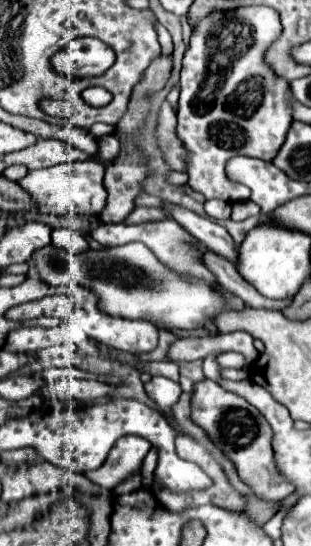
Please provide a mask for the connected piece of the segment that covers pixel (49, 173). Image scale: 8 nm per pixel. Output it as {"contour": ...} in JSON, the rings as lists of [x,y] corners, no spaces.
{"contour":[[[95,160],[89,162],[71,162],[71,164],[59,164],[53,168],[41,168],[41,170],[33,170],[29,172],[19,186],[27,190],[27,194],[31,196],[33,208],[31,212],[35,214],[55,214],[55,216],[63,216],[63,214],[73,214],[73,212],[87,212],[89,216],[97,216],[103,206],[105,206],[105,198],[107,192],[101,184],[103,178],[103,164],[97,164]]]}

